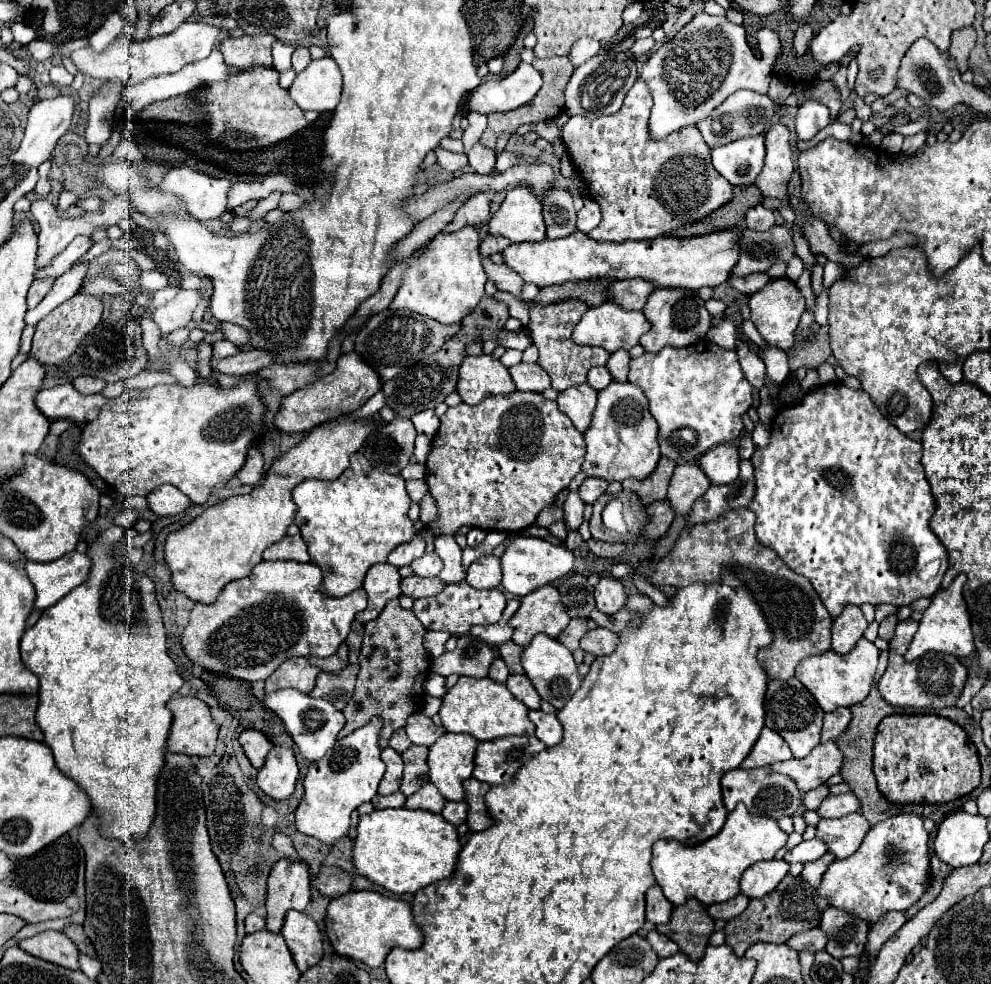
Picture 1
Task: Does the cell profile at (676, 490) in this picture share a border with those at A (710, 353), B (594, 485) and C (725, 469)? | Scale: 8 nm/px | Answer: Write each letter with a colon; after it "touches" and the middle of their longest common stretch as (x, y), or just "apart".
A: touches (686, 462)
B: apart
C: touches (704, 472)

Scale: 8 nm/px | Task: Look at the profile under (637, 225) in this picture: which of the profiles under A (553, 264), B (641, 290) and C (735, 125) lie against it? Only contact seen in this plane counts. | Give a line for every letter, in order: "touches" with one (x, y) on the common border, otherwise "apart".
A: touches (627, 239)
B: apart
C: touches (702, 136)

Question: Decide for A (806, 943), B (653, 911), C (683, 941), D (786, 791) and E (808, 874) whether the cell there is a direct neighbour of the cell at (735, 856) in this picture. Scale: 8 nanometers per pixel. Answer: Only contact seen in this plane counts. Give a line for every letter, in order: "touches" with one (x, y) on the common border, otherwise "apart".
A: apart
B: touches (664, 895)
C: touches (695, 899)
D: touches (752, 813)
E: apart

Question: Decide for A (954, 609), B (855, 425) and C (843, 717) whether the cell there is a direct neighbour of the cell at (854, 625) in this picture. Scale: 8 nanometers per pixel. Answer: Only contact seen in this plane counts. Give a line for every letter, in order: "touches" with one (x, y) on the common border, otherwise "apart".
A: apart
B: touches (844, 607)
C: apart

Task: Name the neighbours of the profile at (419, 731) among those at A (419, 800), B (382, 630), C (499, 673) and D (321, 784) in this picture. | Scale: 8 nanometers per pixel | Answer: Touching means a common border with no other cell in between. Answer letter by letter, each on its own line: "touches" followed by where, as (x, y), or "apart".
A: apart
B: touches (409, 715)
C: apart
D: apart

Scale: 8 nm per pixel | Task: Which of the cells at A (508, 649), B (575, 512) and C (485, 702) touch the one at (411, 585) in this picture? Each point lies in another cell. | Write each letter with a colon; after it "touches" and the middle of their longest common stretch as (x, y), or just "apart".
A: apart
B: apart
C: apart

